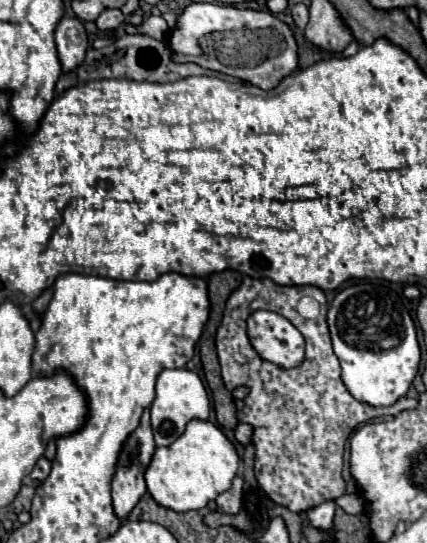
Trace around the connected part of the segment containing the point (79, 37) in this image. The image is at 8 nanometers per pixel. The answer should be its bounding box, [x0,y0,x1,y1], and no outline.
[56,16,88,72]

